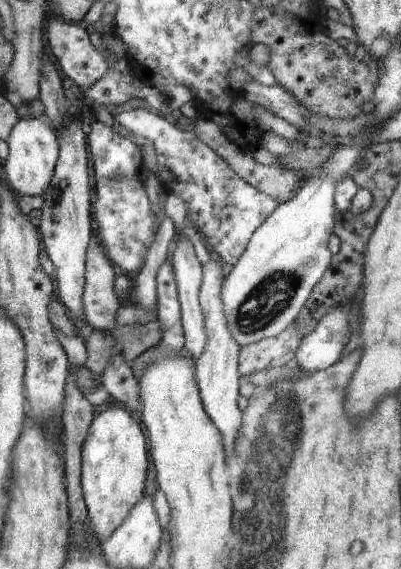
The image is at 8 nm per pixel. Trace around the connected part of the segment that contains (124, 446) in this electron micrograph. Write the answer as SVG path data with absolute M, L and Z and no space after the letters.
M122 407L101 408L92 419L81 451L81 486L93 537L103 542L124 523L130 509L144 496L148 443L134 415Z

